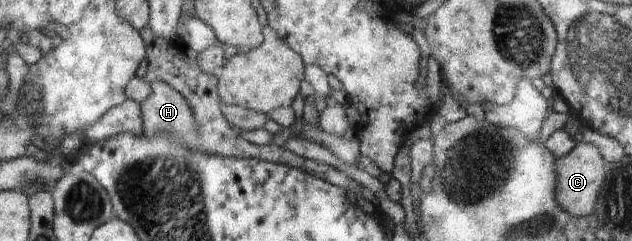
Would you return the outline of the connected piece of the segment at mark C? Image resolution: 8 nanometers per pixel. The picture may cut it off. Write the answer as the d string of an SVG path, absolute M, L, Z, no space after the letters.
M579 138L567 155L556 158L557 201L567 213L578 218L593 214L601 184L605 179L605 164L606 161L600 155L598 147L592 143L585 143Z

